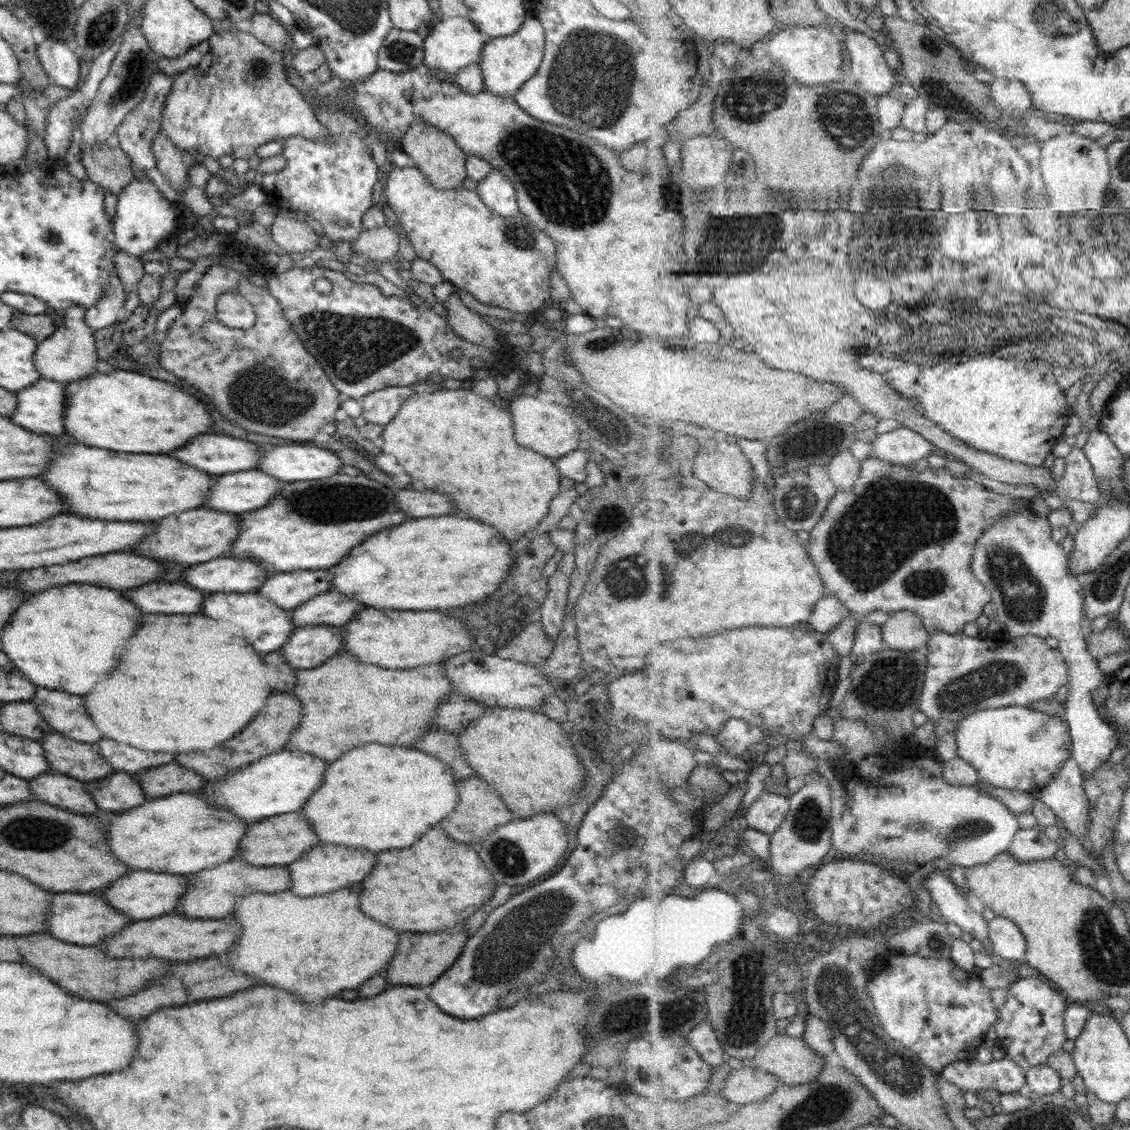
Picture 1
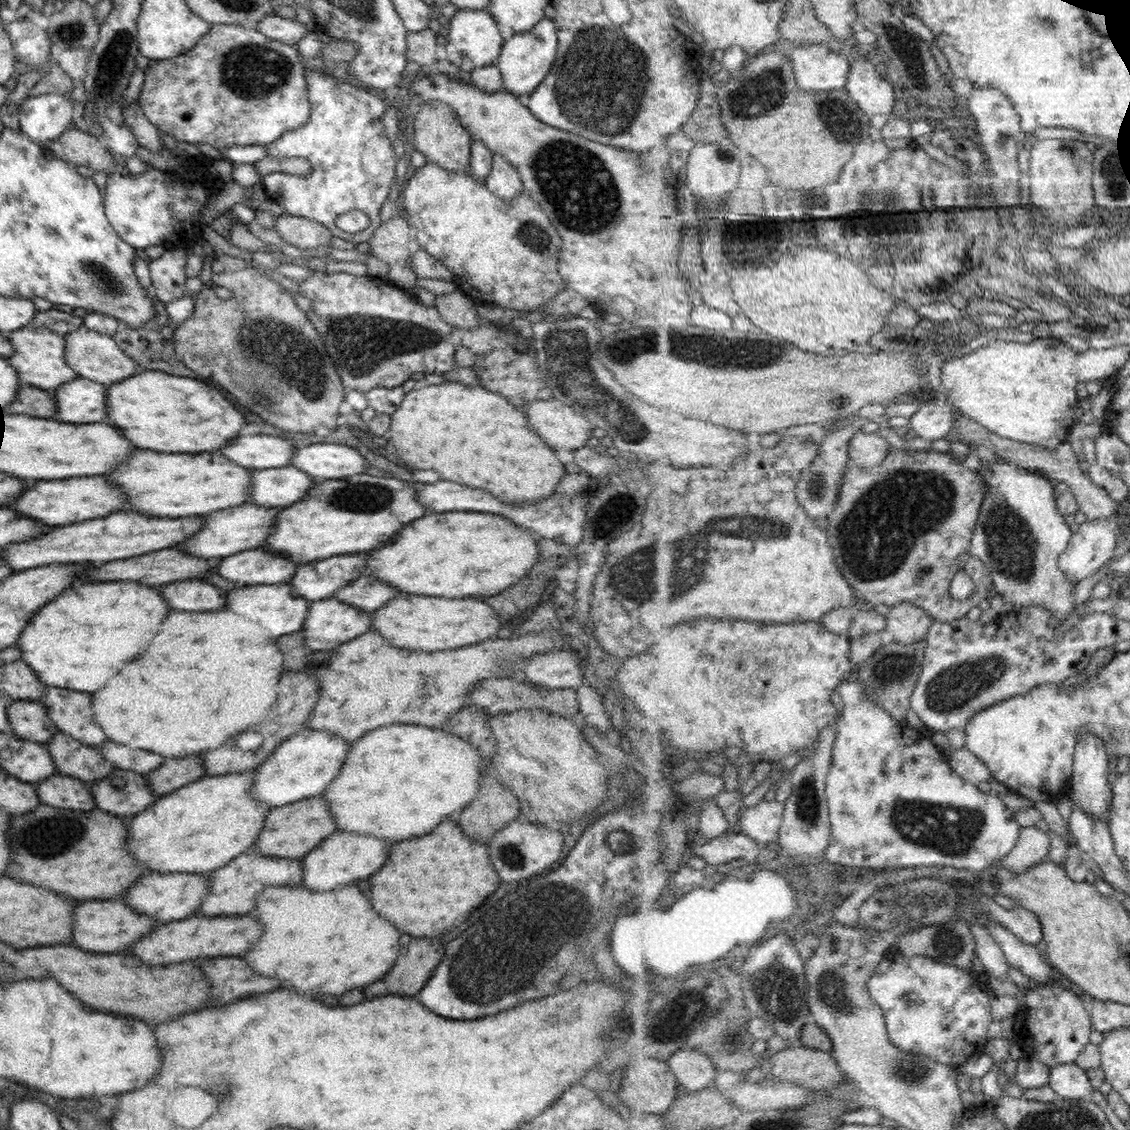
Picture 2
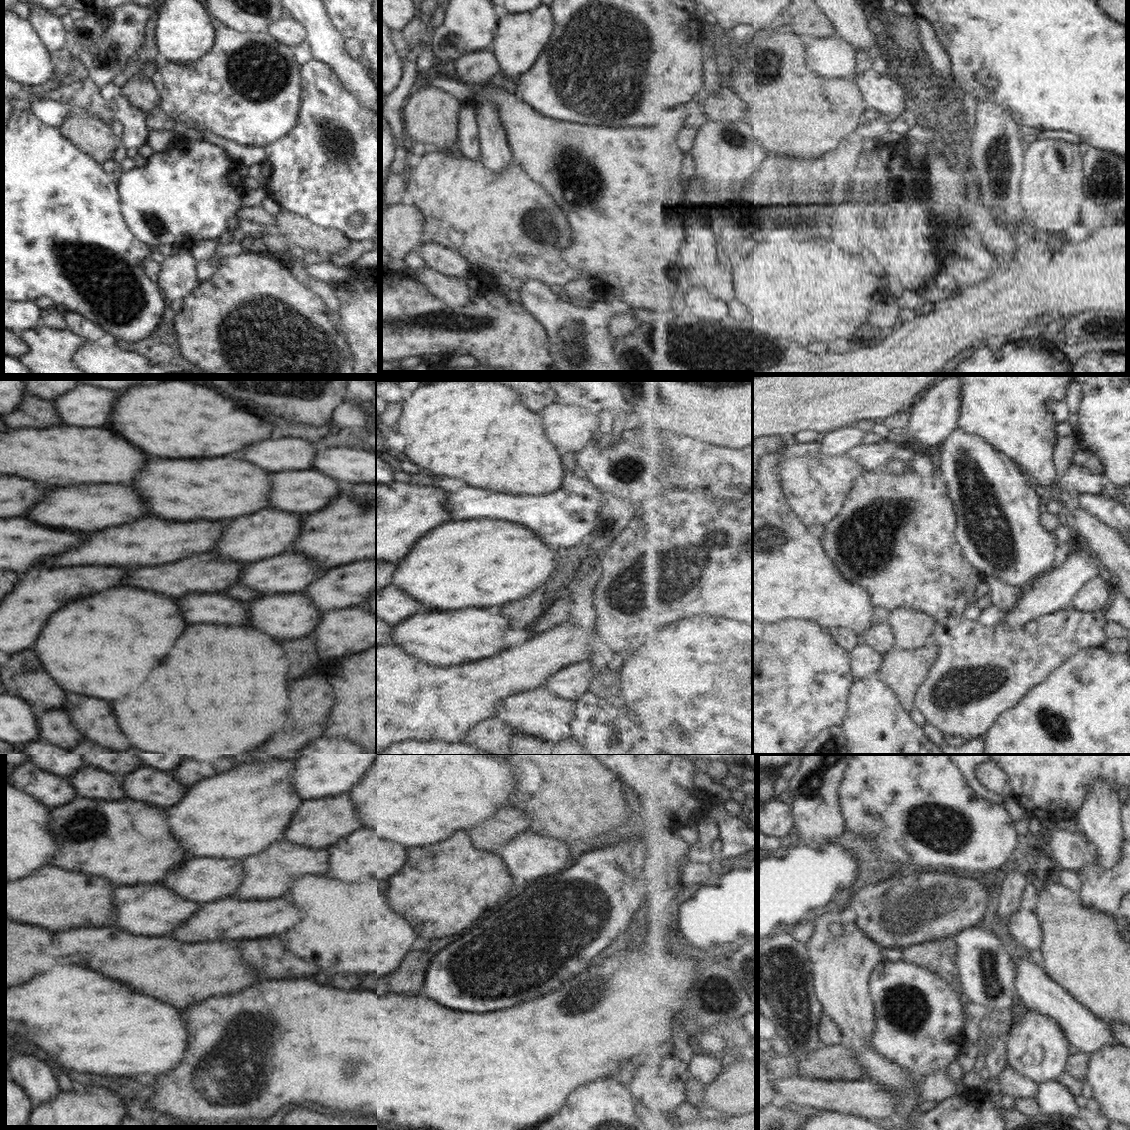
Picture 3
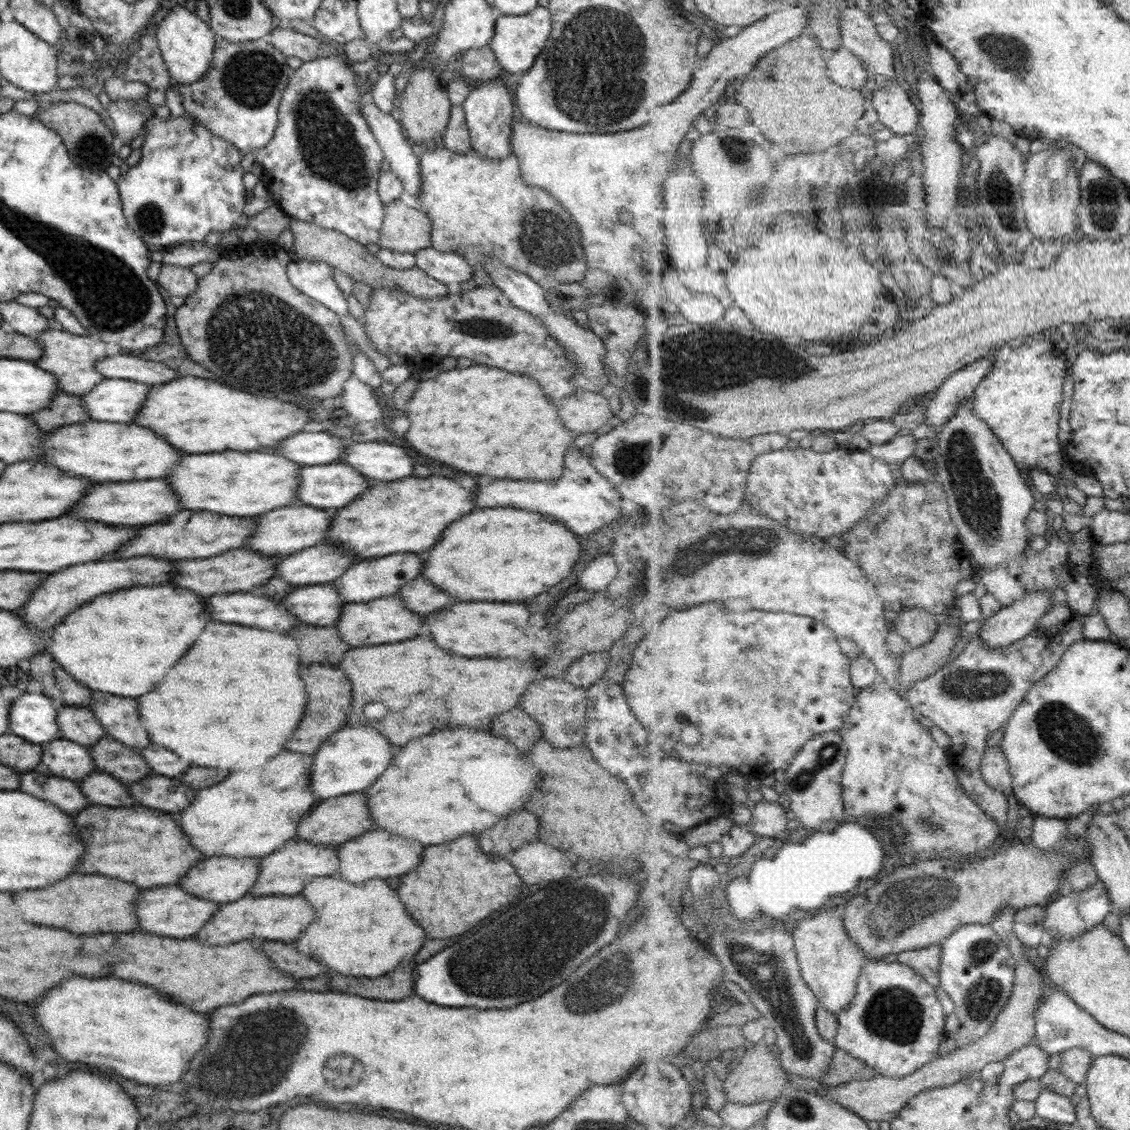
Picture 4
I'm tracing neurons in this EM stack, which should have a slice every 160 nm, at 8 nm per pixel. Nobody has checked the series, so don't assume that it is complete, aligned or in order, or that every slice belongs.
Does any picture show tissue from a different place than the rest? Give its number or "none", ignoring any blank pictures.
none

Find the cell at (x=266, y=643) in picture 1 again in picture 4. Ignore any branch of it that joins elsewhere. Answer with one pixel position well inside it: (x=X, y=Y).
(x=318, y=605)

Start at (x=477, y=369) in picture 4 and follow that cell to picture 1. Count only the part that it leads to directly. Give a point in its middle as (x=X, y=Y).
(x=449, y=439)

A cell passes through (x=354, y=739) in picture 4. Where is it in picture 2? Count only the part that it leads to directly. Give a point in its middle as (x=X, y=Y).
(x=302, y=766)

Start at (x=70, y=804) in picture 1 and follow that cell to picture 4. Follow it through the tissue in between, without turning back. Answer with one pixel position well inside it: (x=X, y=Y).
(x=99, y=789)

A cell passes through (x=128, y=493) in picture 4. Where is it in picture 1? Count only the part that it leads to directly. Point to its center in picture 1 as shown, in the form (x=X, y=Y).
(x=26, y=502)

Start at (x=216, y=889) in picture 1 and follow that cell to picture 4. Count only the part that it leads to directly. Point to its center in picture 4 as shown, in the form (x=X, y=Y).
(x=288, y=870)

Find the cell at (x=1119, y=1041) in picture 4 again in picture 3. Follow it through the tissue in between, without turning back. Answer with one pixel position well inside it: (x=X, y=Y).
(x=1088, y=1033)

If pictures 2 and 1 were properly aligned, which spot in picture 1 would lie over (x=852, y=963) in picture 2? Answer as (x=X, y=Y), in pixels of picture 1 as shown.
(x=850, y=960)

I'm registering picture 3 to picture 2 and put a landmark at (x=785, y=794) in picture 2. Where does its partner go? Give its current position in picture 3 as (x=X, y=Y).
(x=795, y=792)

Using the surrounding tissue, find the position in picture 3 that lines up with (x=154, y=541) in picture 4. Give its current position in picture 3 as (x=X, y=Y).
(x=151, y=544)

